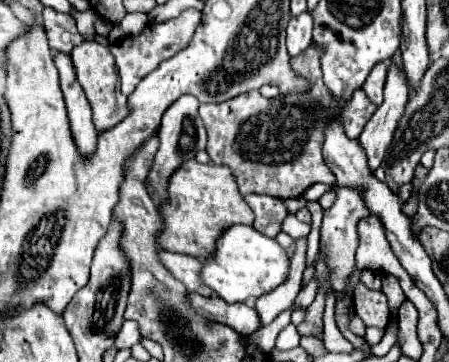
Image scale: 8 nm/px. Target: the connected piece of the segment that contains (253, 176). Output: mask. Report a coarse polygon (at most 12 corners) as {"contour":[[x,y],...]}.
{"contour":[[320,50],[290,60],[312,90],[200,104],[206,152],[242,196],[334,184],[322,130],[358,138],[376,106],[340,104]]}

